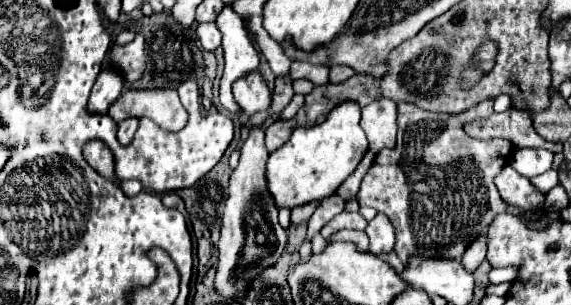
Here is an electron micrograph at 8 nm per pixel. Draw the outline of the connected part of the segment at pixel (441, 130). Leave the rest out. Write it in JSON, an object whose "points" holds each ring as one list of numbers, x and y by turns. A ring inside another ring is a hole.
{"points":[[489,97,457,115,423,111,407,101,397,103,397,111,399,111,397,145,395,149,383,149,377,153,375,161,371,163,367,175,361,181,361,187,357,191,357,201,359,205,369,205,375,211,389,217,397,233,395,253,403,265,409,257,461,257,467,251,467,247,483,231,487,231,491,221,499,213,507,211,507,205,501,199,493,179,509,163,513,155,513,145,509,145,509,141,505,139,493,139,493,141,473,139,463,131,463,123,467,119,491,115,493,101,495,97]]}

